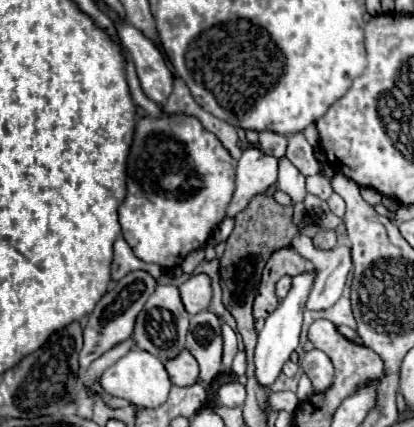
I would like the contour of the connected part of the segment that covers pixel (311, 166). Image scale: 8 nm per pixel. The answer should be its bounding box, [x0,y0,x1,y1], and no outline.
[285,133,336,179]

